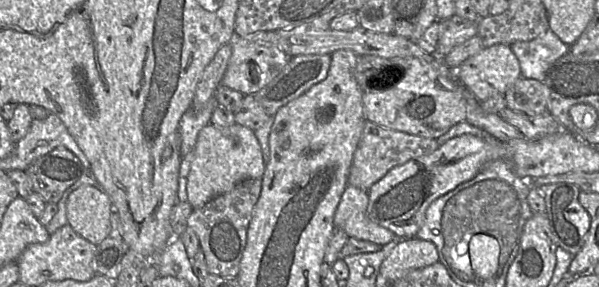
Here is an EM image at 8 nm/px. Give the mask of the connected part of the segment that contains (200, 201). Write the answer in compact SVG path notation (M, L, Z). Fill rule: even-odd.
M209 123L201 129L194 145L194 159L186 183L187 202L193 209L201 208L243 180L261 178L265 168L261 147L253 130L237 123L228 127Z

